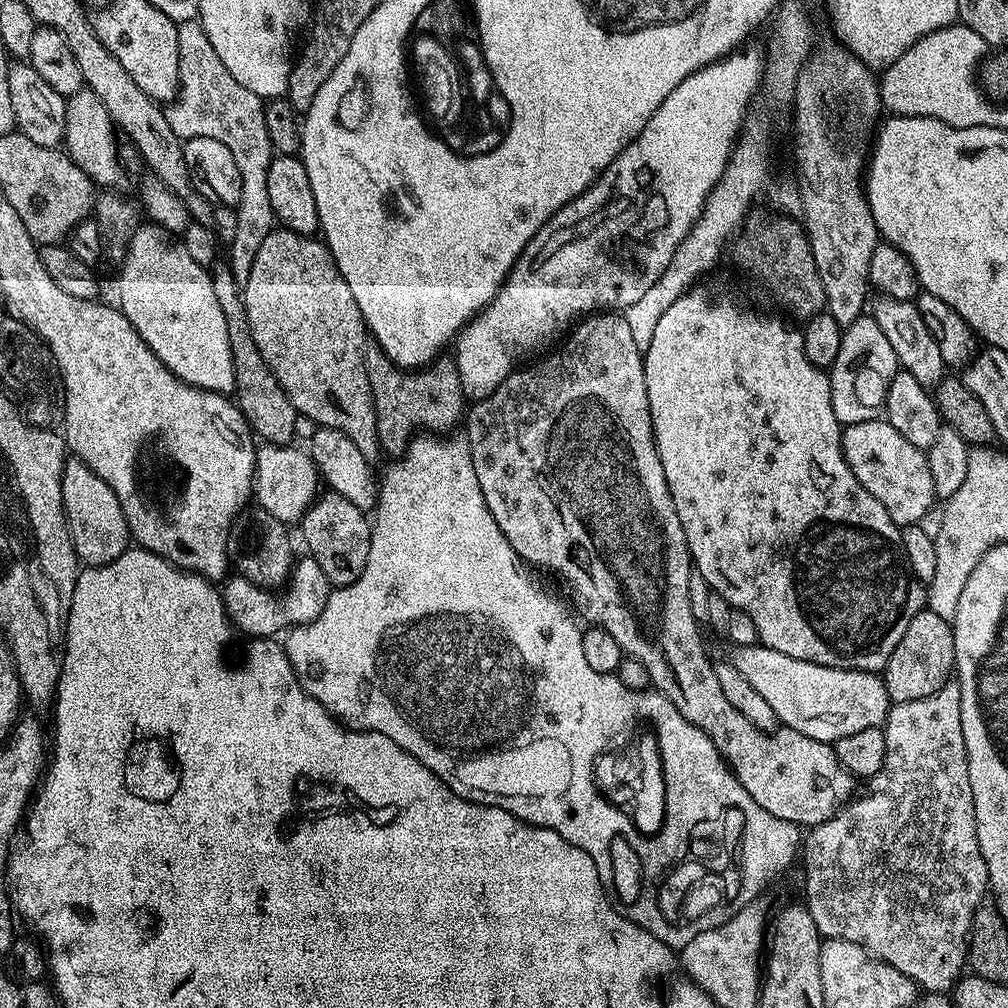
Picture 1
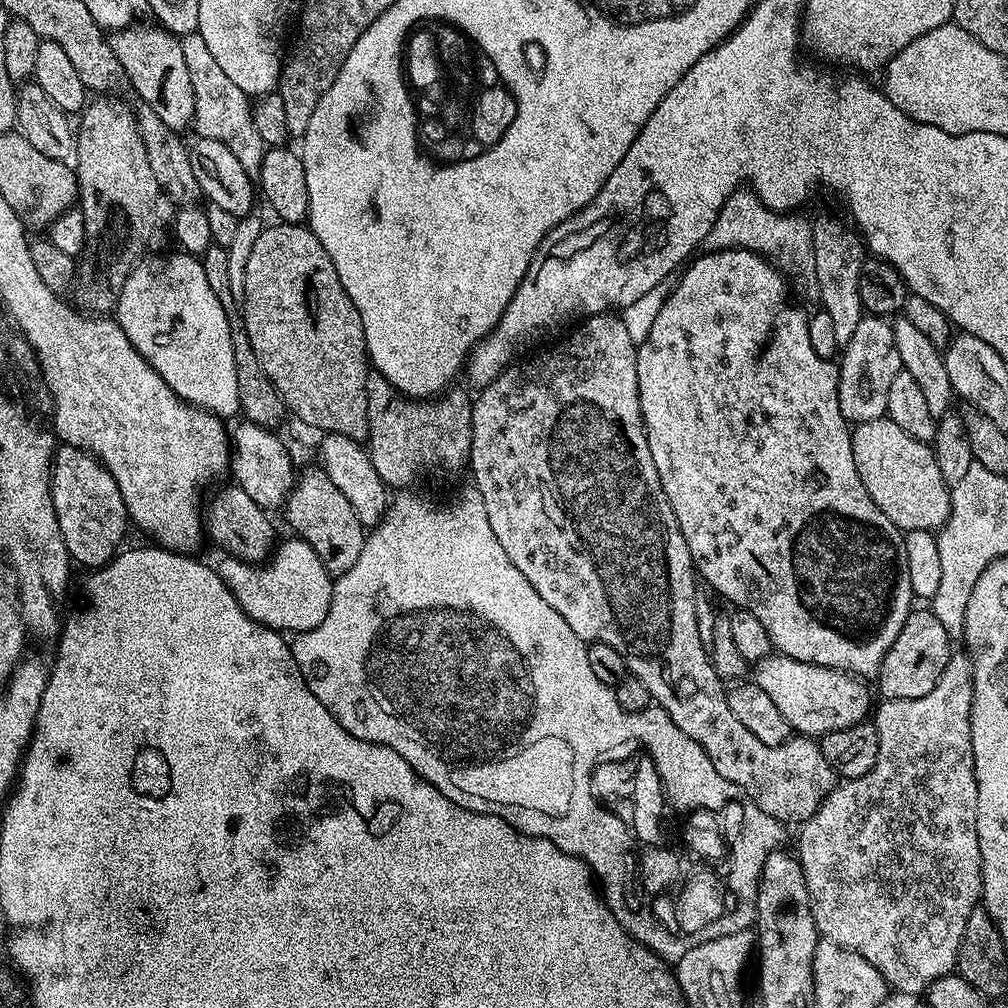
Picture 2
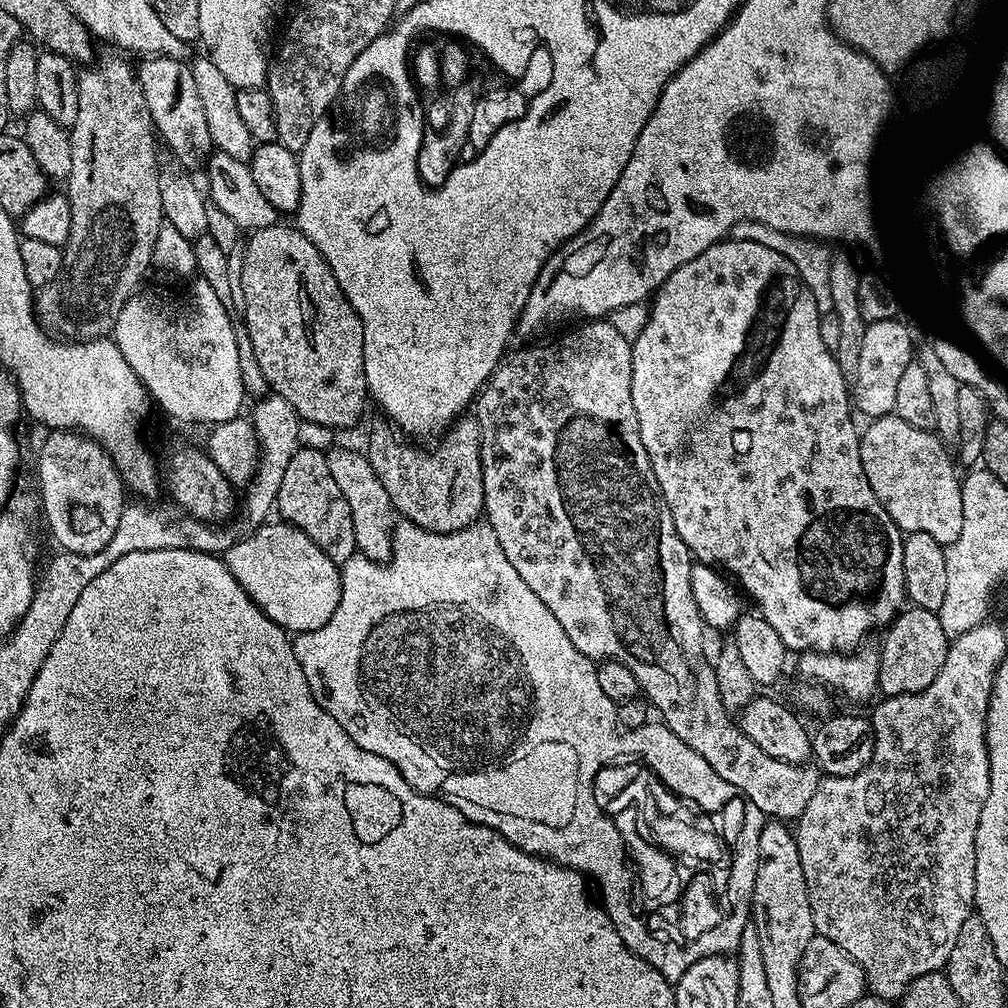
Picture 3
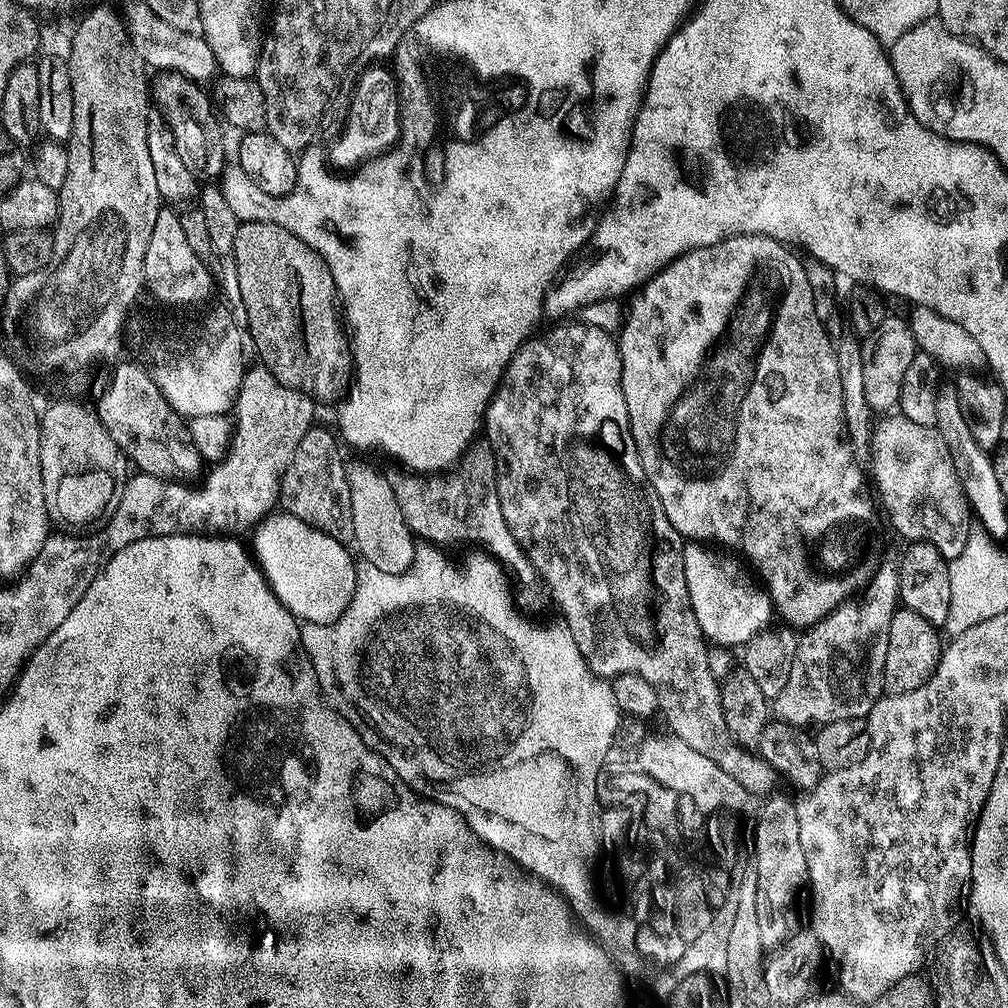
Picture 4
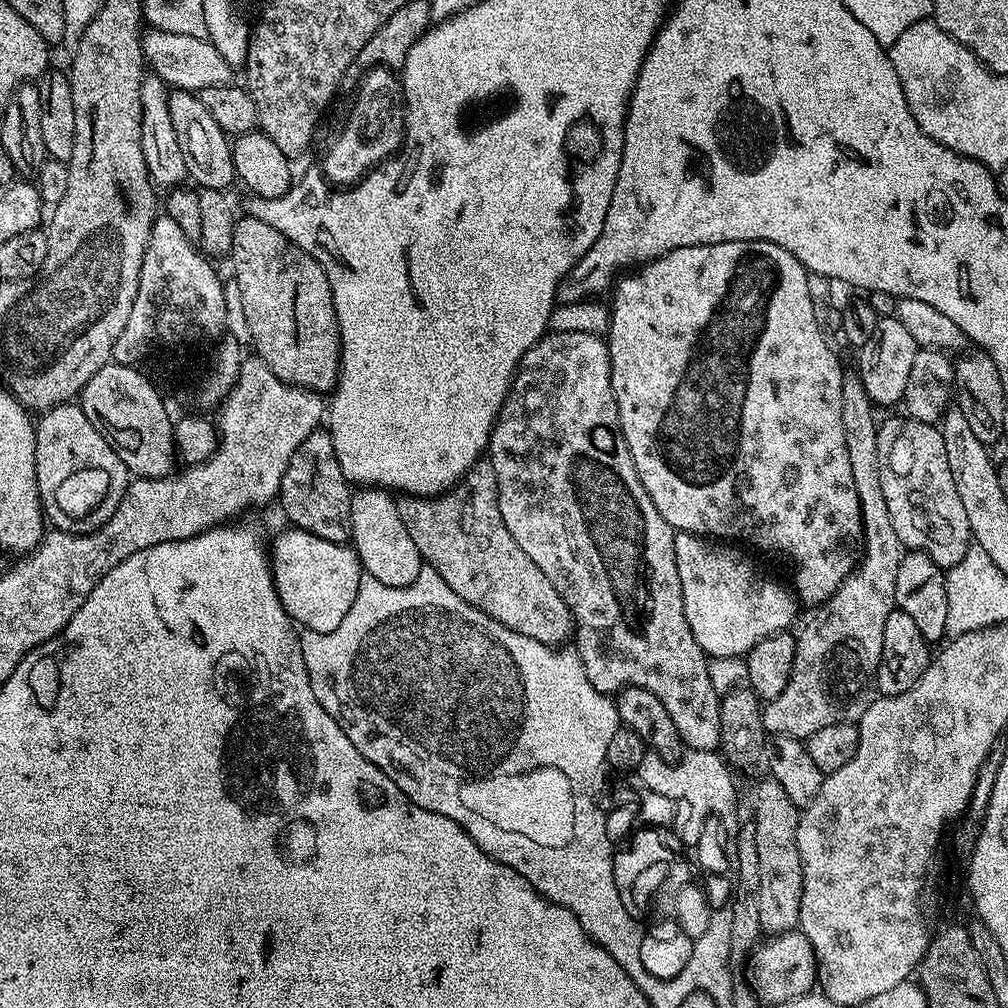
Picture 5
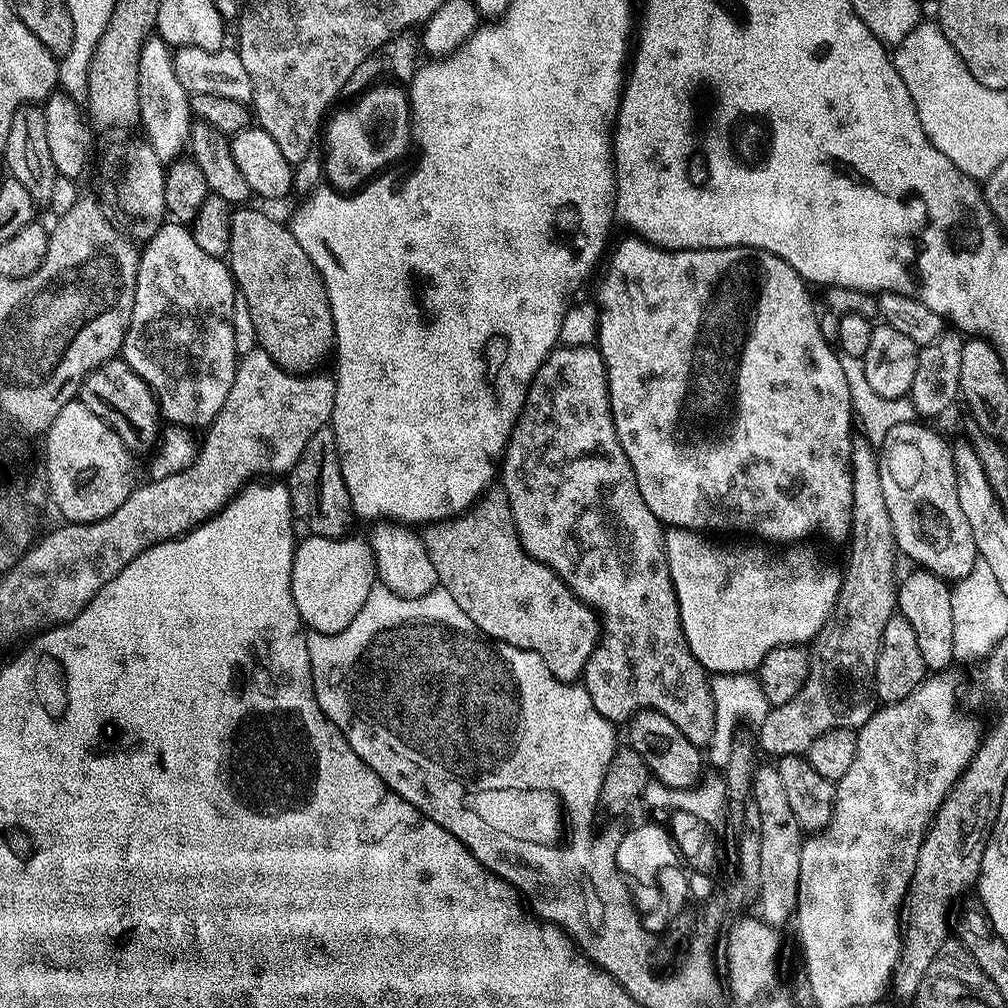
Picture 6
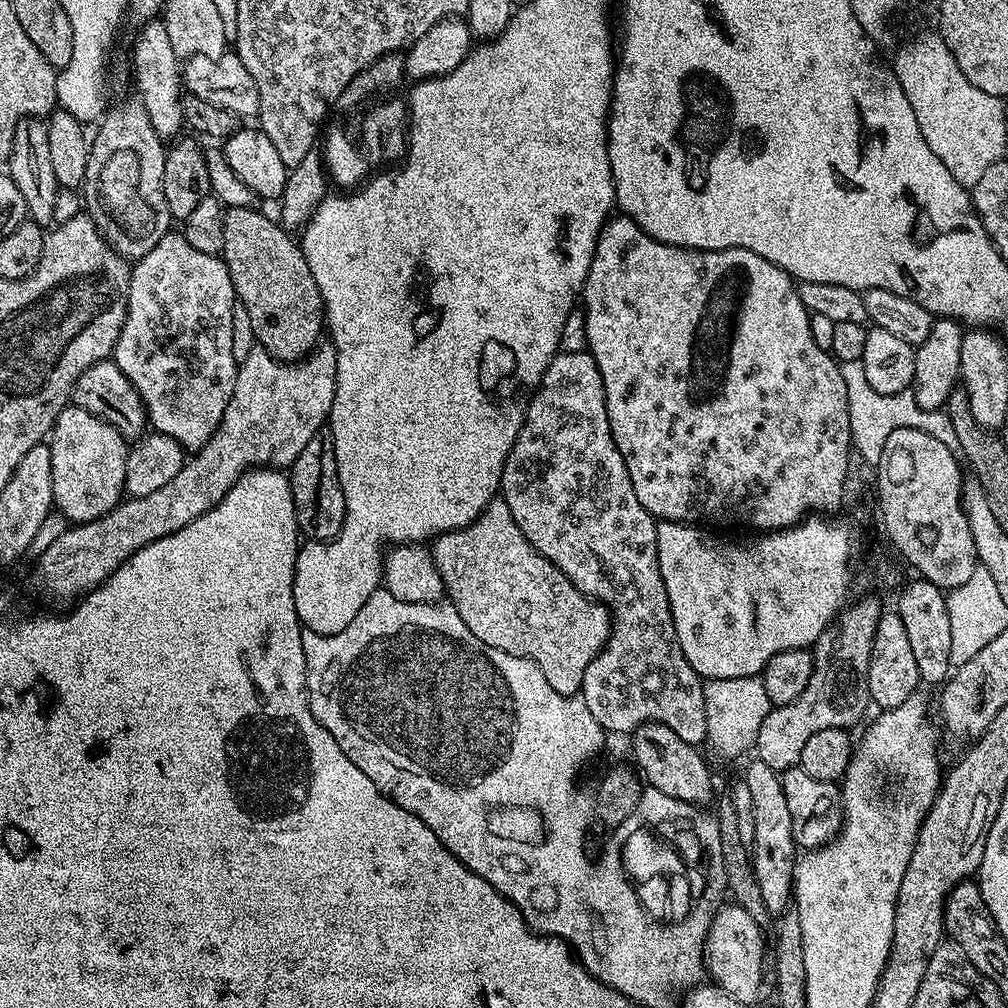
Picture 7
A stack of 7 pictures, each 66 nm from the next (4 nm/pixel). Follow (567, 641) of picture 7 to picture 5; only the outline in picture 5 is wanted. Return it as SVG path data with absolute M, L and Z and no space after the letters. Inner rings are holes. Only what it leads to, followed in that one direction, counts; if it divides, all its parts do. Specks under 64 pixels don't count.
M473 475L472 488L457 487L447 494L425 498L422 496L408 496L399 501L400 517L406 526L406 534L414 538L414 546L418 546L420 559L435 568L437 574L465 600L480 609L485 616L514 630L523 636L534 638L538 642L549 646L560 646L567 636L574 632L572 611L566 606L564 599L554 590L554 586L530 558L526 558L524 551L512 539L506 530L506 522L502 522L495 503L489 502L490 484L482 477Z

